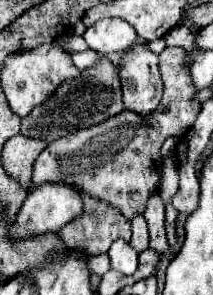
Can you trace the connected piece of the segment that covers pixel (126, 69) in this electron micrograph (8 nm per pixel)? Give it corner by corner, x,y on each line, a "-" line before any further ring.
135,44
125,52
119,68
125,108
137,112
143,118
151,116
163,96
157,54
153,54
147,44

